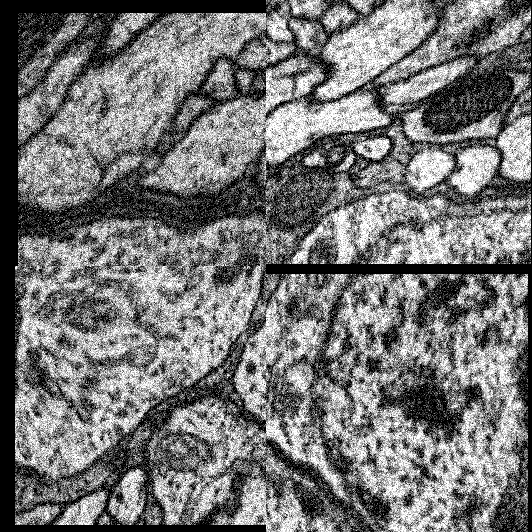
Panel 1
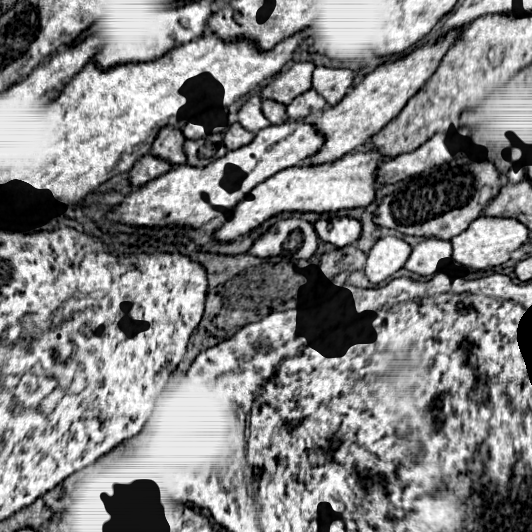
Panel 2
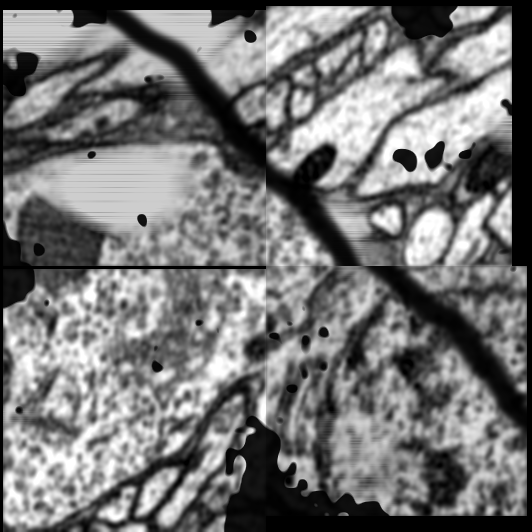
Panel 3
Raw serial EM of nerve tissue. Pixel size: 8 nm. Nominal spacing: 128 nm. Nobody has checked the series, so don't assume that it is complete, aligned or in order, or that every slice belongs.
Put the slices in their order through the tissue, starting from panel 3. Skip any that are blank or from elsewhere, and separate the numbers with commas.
3, 2, 1

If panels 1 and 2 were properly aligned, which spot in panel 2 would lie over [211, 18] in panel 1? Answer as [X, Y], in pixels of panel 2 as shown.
[157, 92]

